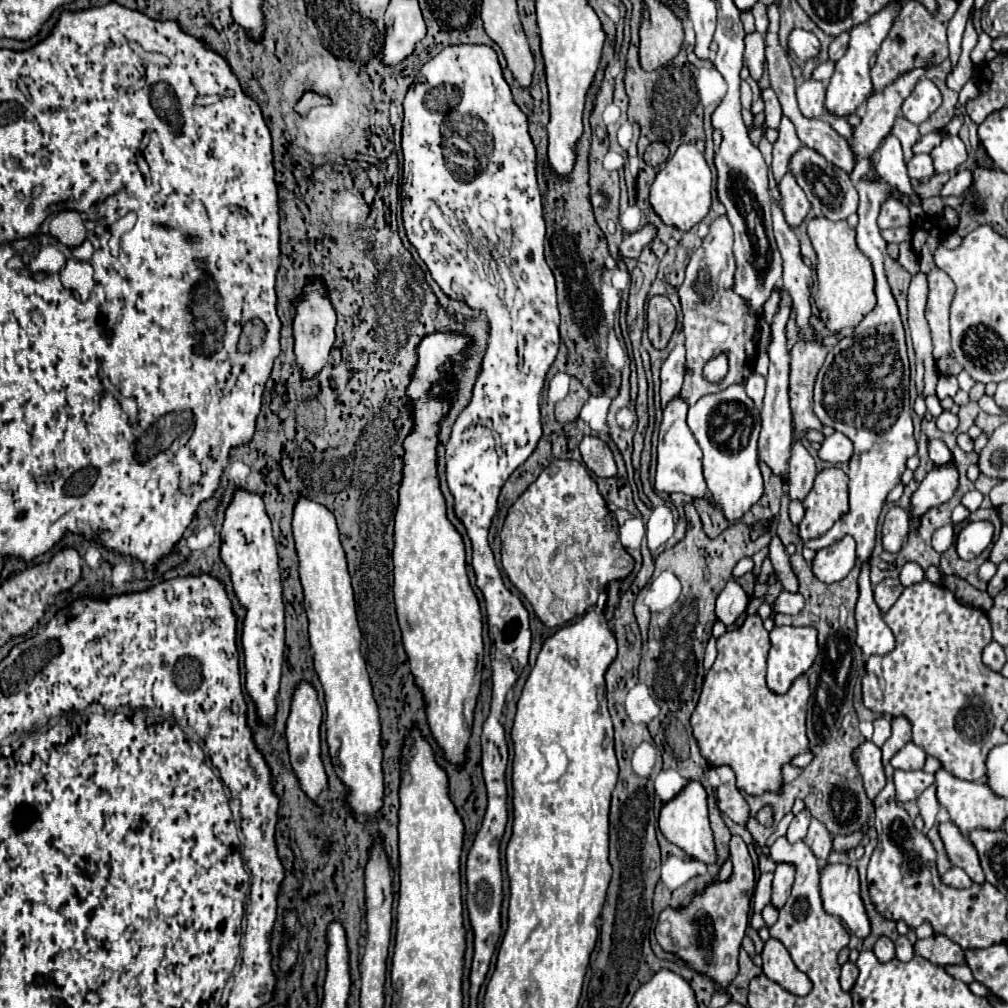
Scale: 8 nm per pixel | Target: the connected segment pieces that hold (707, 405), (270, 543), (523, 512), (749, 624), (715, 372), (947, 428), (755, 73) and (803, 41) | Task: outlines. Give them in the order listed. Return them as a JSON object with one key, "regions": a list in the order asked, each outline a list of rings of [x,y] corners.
{"regions":[[[[732,384],[718,394],[702,396],[694,406],[690,406],[688,428],[704,452],[704,478],[714,504],[722,508],[726,520],[740,520],[764,492],[756,450],[760,432],[758,408],[744,392],[744,386]]],[[[238,488],[224,512],[220,536],[222,562],[230,568],[232,586],[238,600],[246,606],[242,630],[242,646],[246,658],[246,690],[258,706],[260,720],[264,724],[270,724],[276,712],[276,694],[280,686],[280,668],[284,658],[284,604],[276,542],[262,498],[254,492]]],[[[554,460],[538,476],[538,480],[508,510],[500,538],[502,568],[506,576],[524,594],[540,622],[548,628],[580,618],[596,604],[602,588],[608,588],[612,582],[624,582],[634,570],[634,558],[620,544],[614,514],[606,508],[606,502],[586,466],[574,460]]],[[[758,614],[748,616],[740,628],[730,628],[726,634],[722,634],[718,638],[718,658],[710,668],[710,672],[706,674],[698,706],[690,720],[704,758],[716,766],[718,764],[732,766],[732,770],[736,772],[738,788],[748,794],[762,794],[766,790],[776,792],[782,784],[780,766],[788,762],[792,756],[808,750],[806,738],[806,704],[810,696],[808,680],[806,676],[800,676],[784,696],[770,692],[766,686],[768,648],[770,648],[768,632],[764,630],[762,618]]],[[[722,354],[714,356],[714,360],[708,360],[706,368],[702,370],[704,380],[712,382],[712,384],[722,380],[722,376],[726,376],[726,372],[728,372],[728,356],[722,356]]],[[[944,410],[944,412],[936,418],[936,426],[938,426],[938,430],[942,430],[942,432],[954,432],[956,426],[958,426],[958,416],[952,414],[952,412],[948,412],[948,410]]],[[[750,32],[746,34],[744,42],[744,66],[750,70],[752,78],[760,78],[764,68],[764,36],[760,32]]],[[[794,28],[788,36],[788,48],[802,60],[808,60],[808,58],[814,58],[820,50],[820,42],[818,38],[808,32],[808,30],[802,30],[802,28]]]]}

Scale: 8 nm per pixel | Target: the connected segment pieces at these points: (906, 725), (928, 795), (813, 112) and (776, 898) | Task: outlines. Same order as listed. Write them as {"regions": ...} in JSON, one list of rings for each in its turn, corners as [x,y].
{"regions":[[[[896,716],[892,718],[892,736],[886,740],[886,744],[882,746],[882,760],[884,764],[890,762],[890,758],[906,744],[912,740],[912,732],[910,732],[910,722],[906,716]]],[[[930,786],[926,788],[920,796],[918,796],[918,808],[920,808],[920,816],[924,818],[926,828],[932,828],[936,822],[936,814],[938,814],[938,800],[936,800],[936,788]]],[[[806,80],[798,86],[798,106],[802,116],[806,118],[822,118],[824,116],[824,96],[826,88],[818,80]]],[[[780,862],[774,870],[774,882],[772,882],[772,904],[776,908],[782,908],[790,896],[790,888],[794,882],[794,864]]]]}

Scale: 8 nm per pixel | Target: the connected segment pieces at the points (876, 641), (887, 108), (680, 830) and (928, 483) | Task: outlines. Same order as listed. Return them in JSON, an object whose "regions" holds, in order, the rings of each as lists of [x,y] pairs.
{"regions":[[[[868,566],[862,568],[862,576],[860,576],[860,598],[855,606],[855,619],[856,626],[858,626],[856,644],[862,648],[864,654],[882,656],[894,650],[894,634],[884,624],[882,614],[872,596]]],[[[922,66],[912,68],[910,72],[904,72],[902,76],[898,76],[898,78],[896,78],[892,84],[888,84],[884,90],[880,90],[880,92],[872,92],[872,94],[870,94],[870,100],[866,100],[866,114],[862,116],[860,124],[852,130],[852,136],[846,138],[848,144],[850,144],[850,148],[854,148],[854,160],[870,158],[870,156],[878,150],[880,142],[890,134],[892,124],[894,124],[896,116],[900,114],[900,106],[902,106],[902,102],[910,96],[910,92],[914,90],[916,82],[926,74],[924,70],[926,70],[926,68],[922,68]]],[[[690,780],[670,802],[666,802],[660,810],[660,818],[658,818],[658,826],[660,832],[676,846],[680,846],[688,856],[698,858],[700,862],[714,862],[716,860],[716,852],[714,852],[714,838],[712,838],[712,830],[708,824],[708,806],[706,806],[706,792],[702,788],[700,782]]],[[[954,462],[934,466],[920,482],[918,490],[912,494],[912,510],[910,510],[912,528],[918,528],[920,518],[930,508],[948,502],[956,492],[956,488],[958,488],[958,466]]]]}

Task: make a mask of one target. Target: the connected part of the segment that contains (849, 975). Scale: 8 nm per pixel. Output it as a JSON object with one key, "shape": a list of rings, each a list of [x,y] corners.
{"shape":[[[846,962],[846,964],[842,966],[842,974],[840,974],[840,984],[842,984],[842,990],[844,990],[844,992],[850,992],[850,990],[852,990],[852,986],[854,986],[854,982],[856,982],[856,978],[858,978],[856,964]]]}

